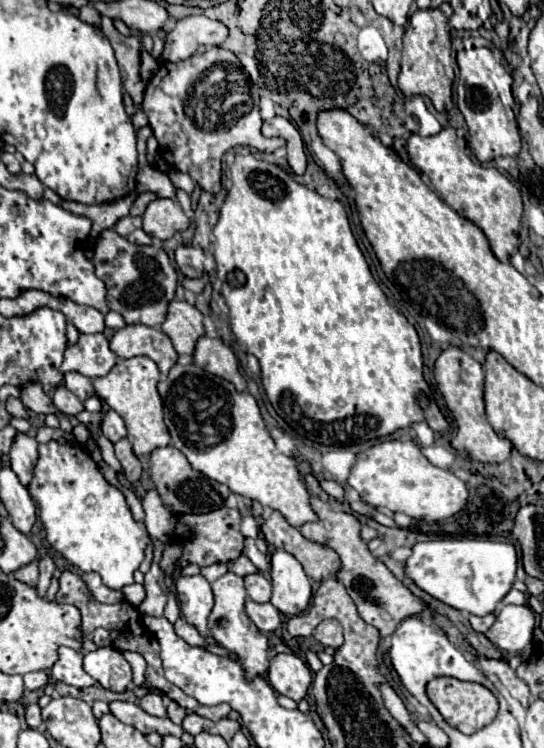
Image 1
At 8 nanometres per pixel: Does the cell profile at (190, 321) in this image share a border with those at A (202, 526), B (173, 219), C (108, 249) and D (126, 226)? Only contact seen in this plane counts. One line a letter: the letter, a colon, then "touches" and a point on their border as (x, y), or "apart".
A: apart
B: apart
C: touches (166, 311)
D: apart

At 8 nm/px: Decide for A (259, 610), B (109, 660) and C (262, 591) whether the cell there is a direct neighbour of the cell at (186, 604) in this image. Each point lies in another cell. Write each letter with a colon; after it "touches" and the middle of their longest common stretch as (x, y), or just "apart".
A: apart
B: apart
C: apart

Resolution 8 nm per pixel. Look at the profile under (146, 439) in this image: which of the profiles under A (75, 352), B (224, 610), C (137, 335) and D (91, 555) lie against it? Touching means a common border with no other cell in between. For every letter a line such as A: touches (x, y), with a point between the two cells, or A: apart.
A: touches (108, 371)
B: apart
C: touches (149, 359)
D: apart

